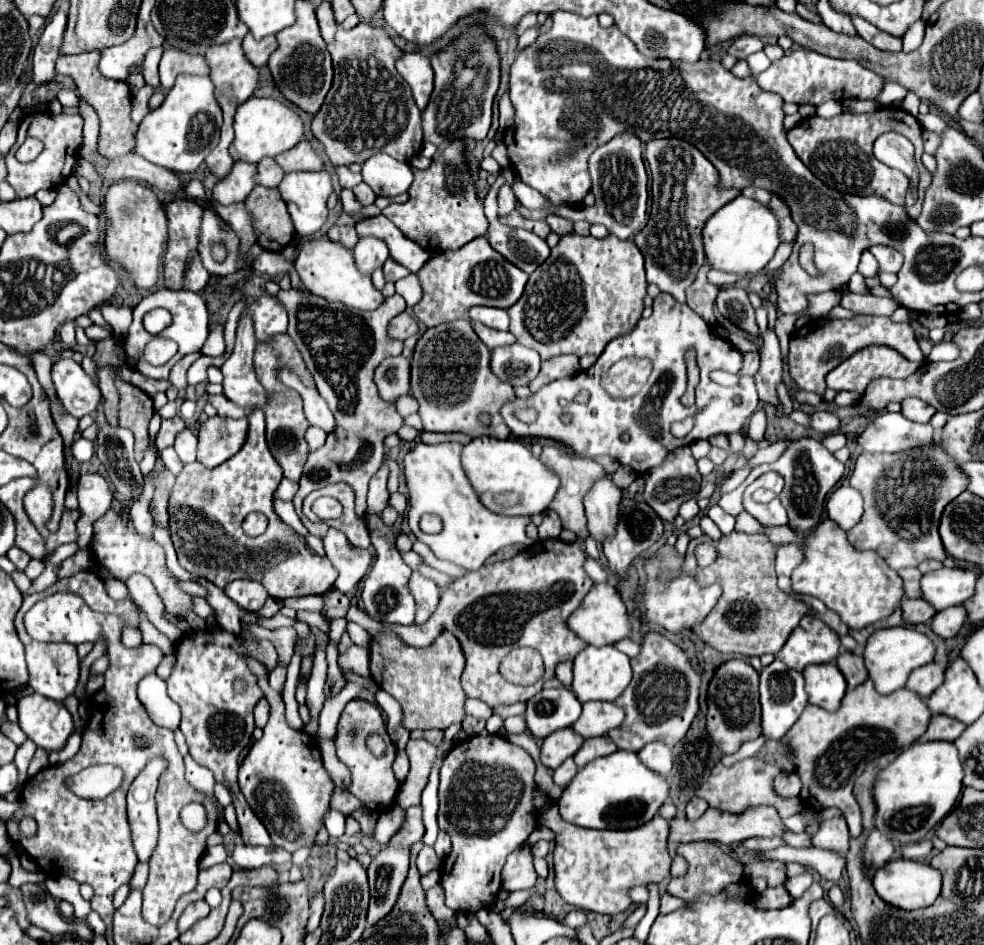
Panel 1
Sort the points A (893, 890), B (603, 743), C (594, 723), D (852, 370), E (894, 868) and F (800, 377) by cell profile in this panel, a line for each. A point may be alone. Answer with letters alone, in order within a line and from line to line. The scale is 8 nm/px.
A E
B
C
D
F

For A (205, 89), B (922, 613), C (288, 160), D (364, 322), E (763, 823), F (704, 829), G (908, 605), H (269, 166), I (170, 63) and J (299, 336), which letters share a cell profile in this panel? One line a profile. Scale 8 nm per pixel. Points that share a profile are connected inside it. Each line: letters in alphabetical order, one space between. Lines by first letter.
A
B G
C
D J
E F
H
I

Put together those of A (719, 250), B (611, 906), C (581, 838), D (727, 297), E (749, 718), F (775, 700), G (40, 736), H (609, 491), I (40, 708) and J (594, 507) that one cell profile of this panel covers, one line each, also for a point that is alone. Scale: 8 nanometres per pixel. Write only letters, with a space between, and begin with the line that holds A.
A
B C
D
E
F
G I
H J

